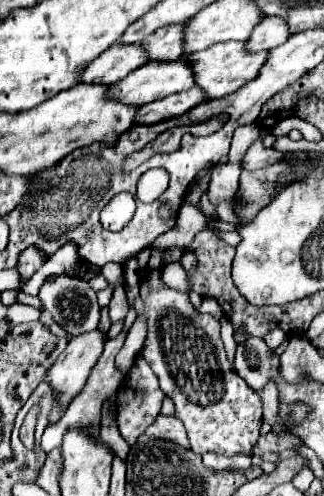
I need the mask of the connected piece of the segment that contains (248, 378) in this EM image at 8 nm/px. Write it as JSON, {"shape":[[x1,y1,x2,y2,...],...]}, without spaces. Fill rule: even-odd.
{"shape":[[247,338,237,344,235,370,253,390,259,390,269,378,277,376,277,364,271,362,263,338]]}

